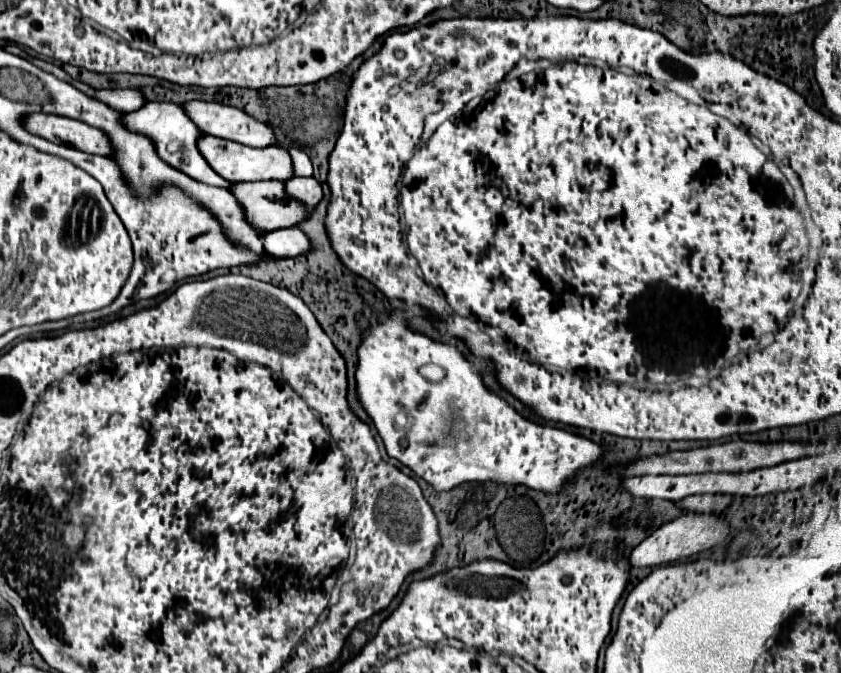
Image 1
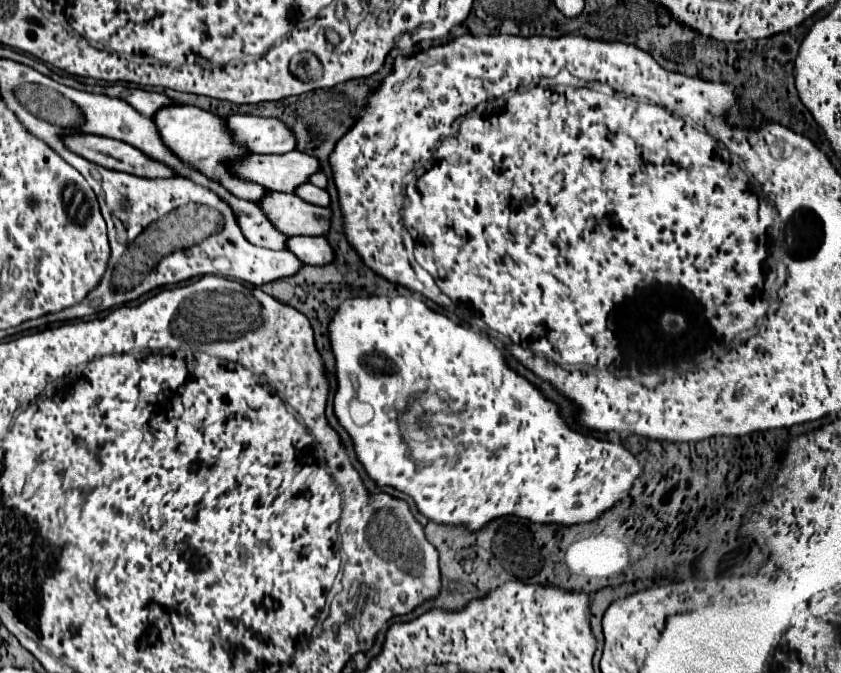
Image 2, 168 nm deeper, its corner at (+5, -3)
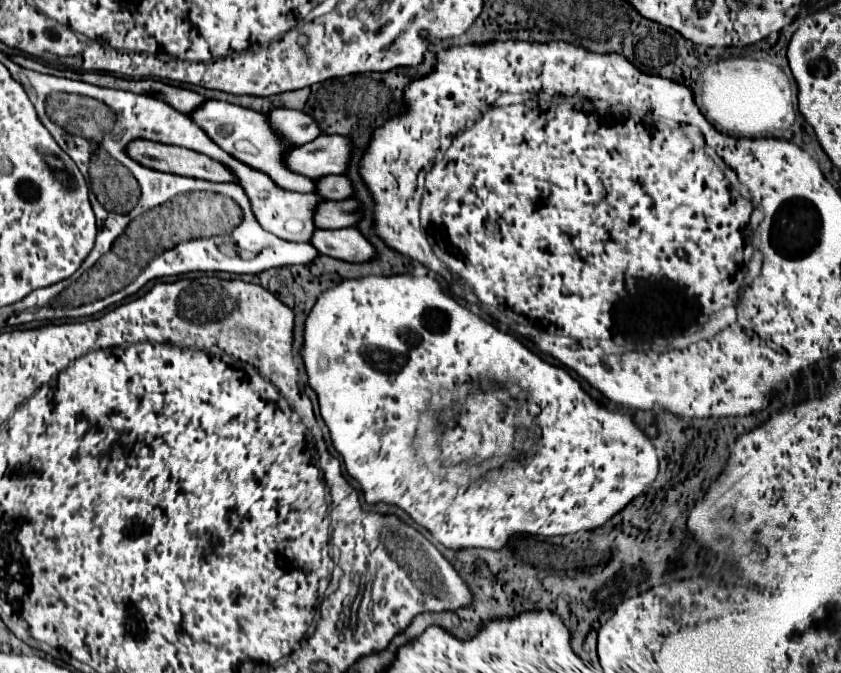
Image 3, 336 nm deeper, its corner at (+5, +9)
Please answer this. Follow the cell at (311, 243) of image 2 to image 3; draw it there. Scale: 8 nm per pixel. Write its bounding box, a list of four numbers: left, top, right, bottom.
[312,227,376,263]

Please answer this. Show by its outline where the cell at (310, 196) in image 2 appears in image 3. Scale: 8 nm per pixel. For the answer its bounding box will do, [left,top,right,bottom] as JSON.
[316,175,354,201]

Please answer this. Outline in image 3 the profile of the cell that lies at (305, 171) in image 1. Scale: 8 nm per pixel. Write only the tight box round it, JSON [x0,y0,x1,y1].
[270,109,322,145]

